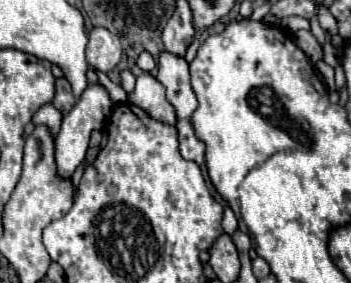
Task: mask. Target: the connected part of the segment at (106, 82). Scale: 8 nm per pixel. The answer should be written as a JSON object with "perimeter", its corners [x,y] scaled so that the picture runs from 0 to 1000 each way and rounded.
{"perimeter":[[[279,247],[271,251],[276,258],[282,290],[291,293],[291,300],[296,300],[296,307],[302,307],[302,314],[308,318],[308,329],[325,371],[359,364],[362,332],[353,322],[353,314],[345,307],[345,300],[322,293],[313,283],[313,276],[305,269],[305,261],[291,258]]]}

